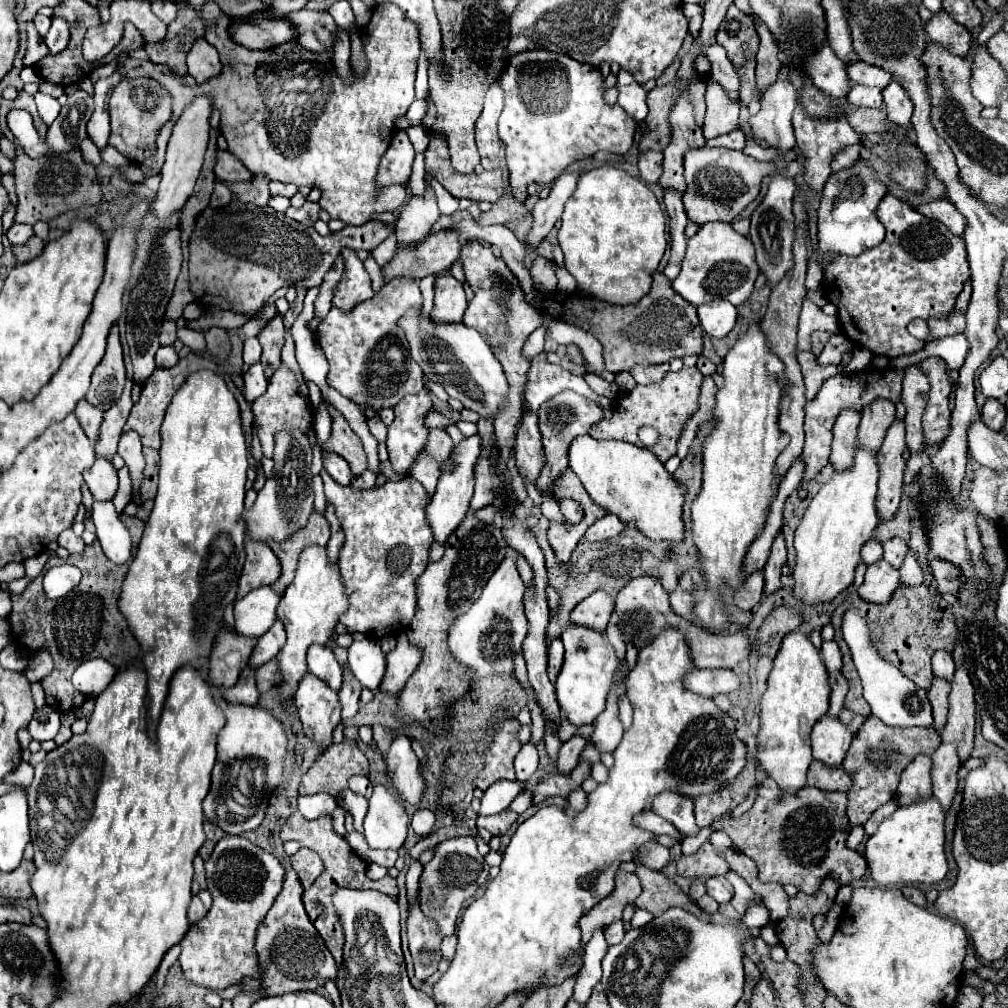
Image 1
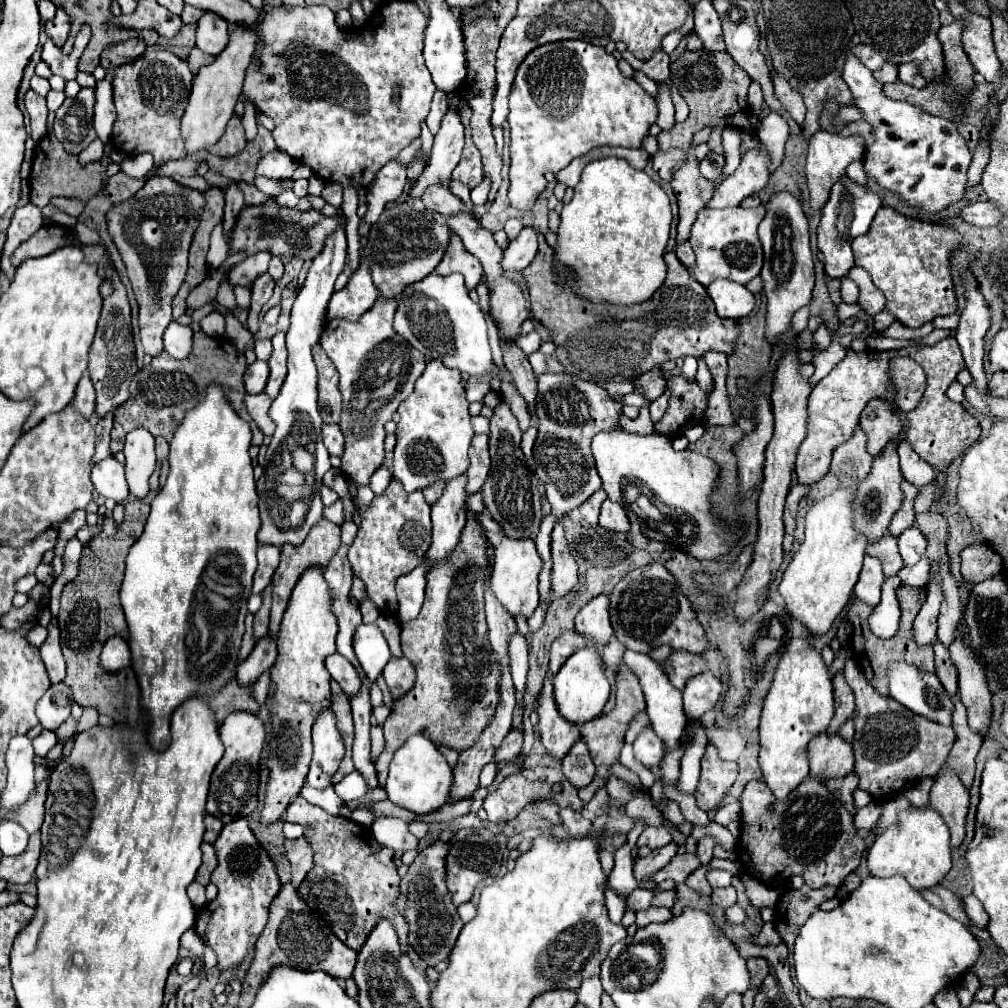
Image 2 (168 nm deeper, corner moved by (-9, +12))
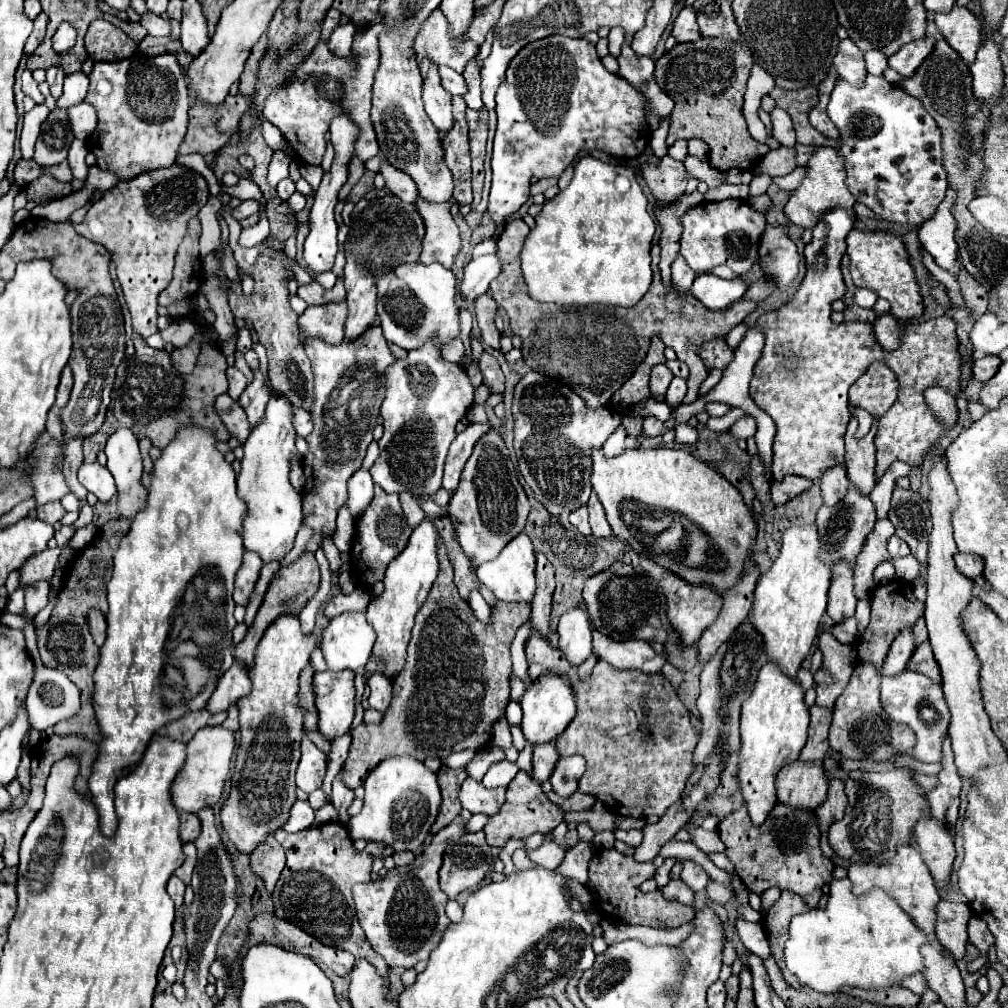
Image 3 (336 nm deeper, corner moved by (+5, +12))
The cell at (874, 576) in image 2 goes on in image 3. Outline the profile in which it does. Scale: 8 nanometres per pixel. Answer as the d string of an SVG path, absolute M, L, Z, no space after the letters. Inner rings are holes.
M837 562L833 566L833 580L829 586L827 614L835 624L839 624L855 614L855 604L857 598L853 594L853 570L847 562Z

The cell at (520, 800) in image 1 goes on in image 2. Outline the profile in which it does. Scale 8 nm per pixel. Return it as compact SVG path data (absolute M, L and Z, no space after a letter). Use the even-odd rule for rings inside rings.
M572 809L566 810L566 813L560 813L562 825L569 829L570 835L587 834L591 822L582 817L581 813Z

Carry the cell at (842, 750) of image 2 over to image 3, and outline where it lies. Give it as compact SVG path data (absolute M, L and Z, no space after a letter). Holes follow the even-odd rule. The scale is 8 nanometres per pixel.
M793 762L777 774L777 802L799 810L815 810L825 802L827 780L823 778L823 764Z

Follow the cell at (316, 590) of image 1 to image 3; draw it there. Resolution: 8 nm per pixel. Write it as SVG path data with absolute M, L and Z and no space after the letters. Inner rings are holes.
M279 616L263 634L255 650L255 664L249 670L253 690L249 696L237 702L239 724L241 724L241 742L237 748L237 760L231 774L231 790L221 806L221 826L227 832L229 840L241 854L251 854L259 844L265 842L269 834L281 828L289 810L295 804L295 768L299 764L299 742L303 736L303 712L297 700L297 682L301 668L309 662L313 648L317 646L315 636L303 636L299 626L299 616Z

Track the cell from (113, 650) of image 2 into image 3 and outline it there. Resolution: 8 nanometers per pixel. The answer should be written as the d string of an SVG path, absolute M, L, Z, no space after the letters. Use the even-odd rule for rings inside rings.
M91 608L91 610L87 610L87 620L89 620L87 626L89 626L89 632L91 632L95 644L101 646L101 644L105 642L105 630L107 630L107 624L105 624L105 616L103 616L103 612Z

